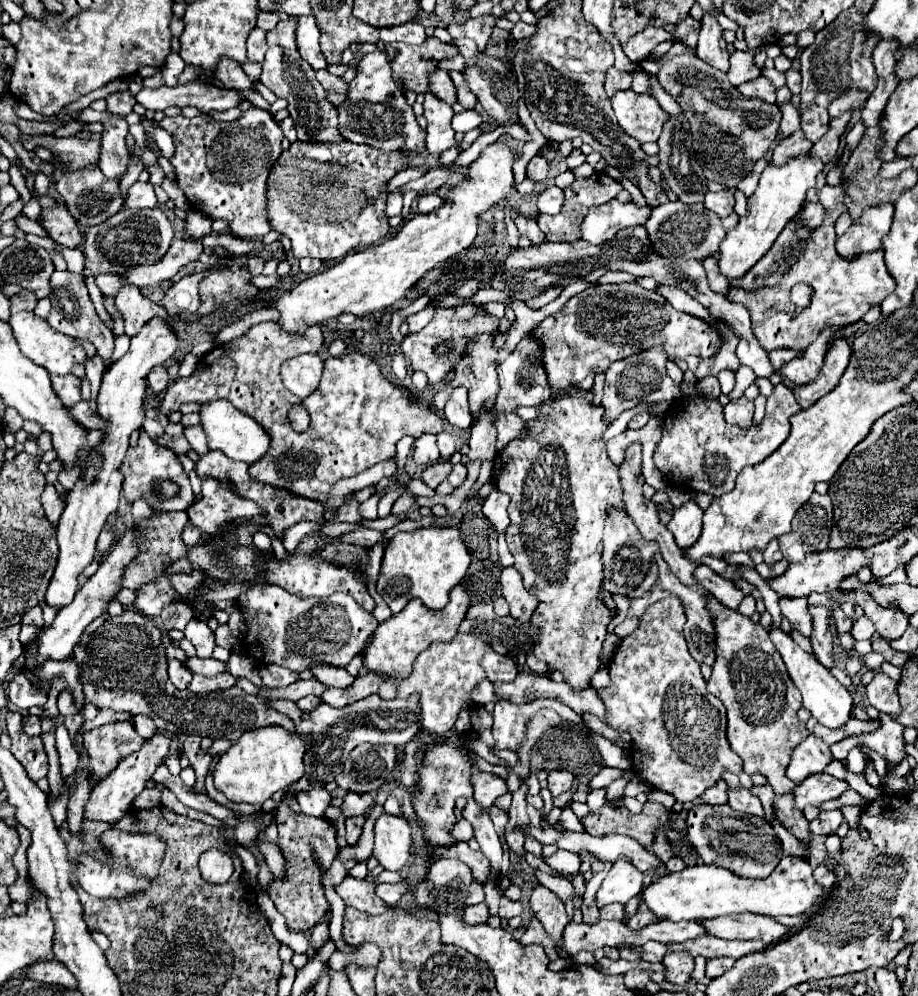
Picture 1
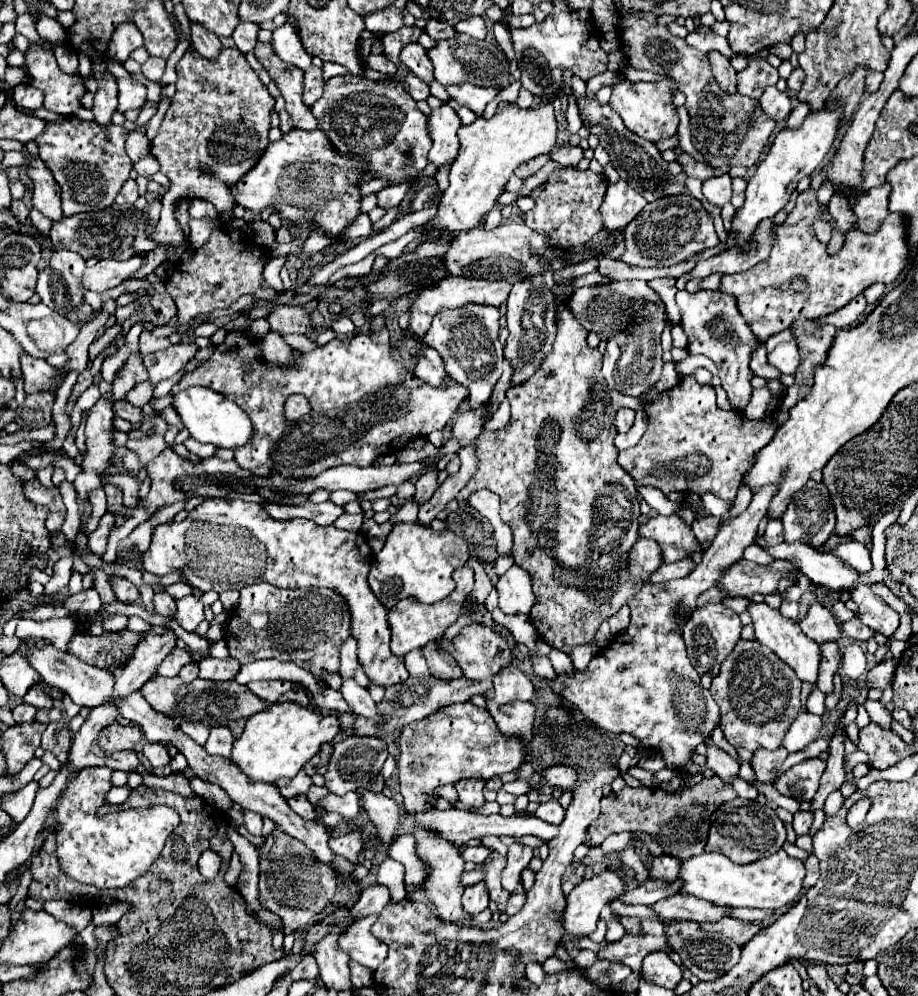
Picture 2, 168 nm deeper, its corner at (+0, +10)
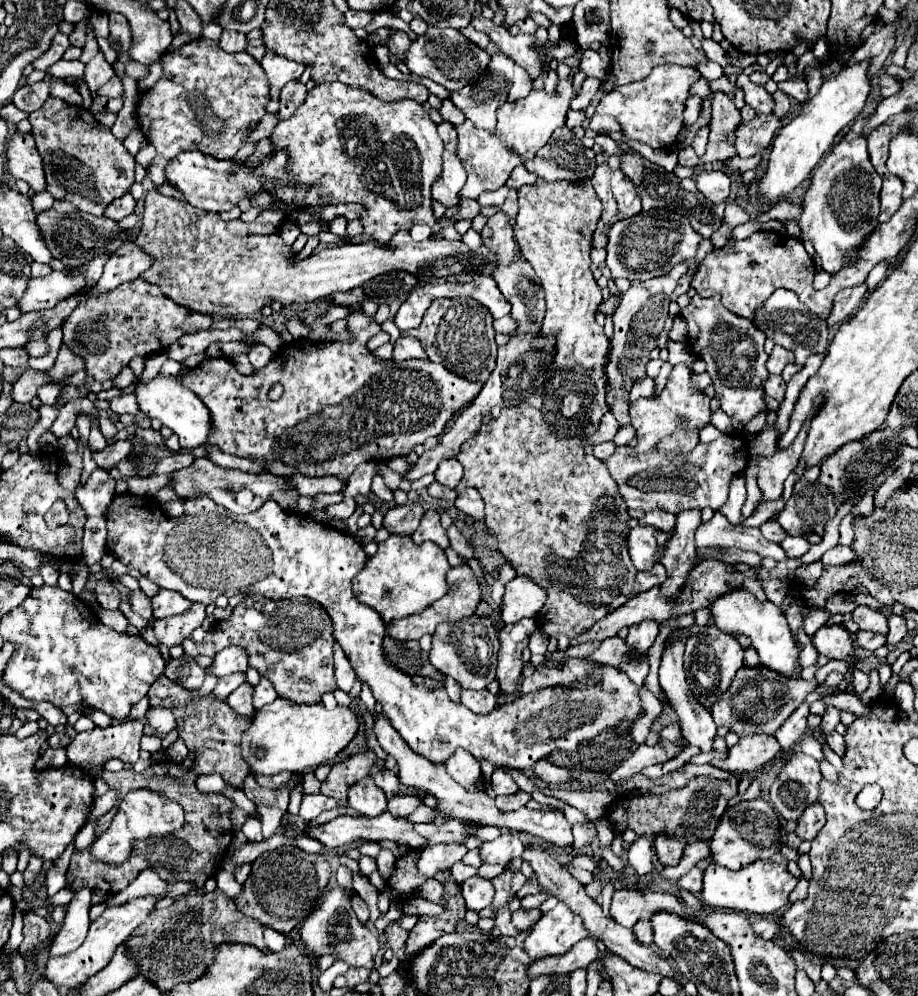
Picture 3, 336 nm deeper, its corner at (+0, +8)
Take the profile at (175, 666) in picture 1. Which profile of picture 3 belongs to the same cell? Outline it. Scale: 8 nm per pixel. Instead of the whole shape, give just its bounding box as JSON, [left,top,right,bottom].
[164,656,204,690]

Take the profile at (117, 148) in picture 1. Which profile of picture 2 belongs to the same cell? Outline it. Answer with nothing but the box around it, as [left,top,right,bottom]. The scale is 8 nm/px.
[92,72,118,128]

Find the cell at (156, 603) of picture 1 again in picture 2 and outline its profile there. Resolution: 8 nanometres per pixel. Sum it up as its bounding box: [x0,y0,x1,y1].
[110,576,140,604]

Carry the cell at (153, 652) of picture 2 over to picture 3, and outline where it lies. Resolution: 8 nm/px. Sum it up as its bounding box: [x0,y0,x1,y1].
[152,602,206,648]

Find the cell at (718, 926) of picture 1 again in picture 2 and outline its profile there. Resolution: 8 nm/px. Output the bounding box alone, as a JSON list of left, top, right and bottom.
[652,896,726,922]

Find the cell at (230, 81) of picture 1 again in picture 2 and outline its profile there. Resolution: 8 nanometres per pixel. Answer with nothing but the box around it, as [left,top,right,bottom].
[192,24,222,60]

